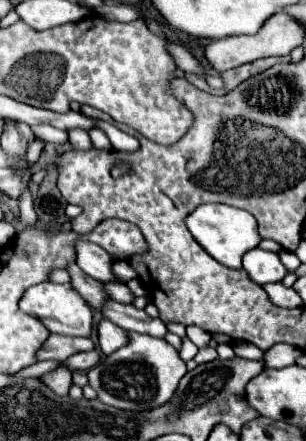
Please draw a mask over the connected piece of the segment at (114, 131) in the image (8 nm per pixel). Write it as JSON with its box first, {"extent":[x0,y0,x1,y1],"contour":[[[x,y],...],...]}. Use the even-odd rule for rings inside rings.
{"extent":[98,122,140,152],"contour":[[[98,122],[98,126],[108,134],[110,142],[112,142],[112,146],[114,146],[116,150],[134,152],[134,150],[140,148],[140,142],[138,142],[134,136],[130,136],[130,134],[122,132],[122,130],[118,130],[116,126],[112,126],[112,124],[108,124],[108,122]]]}

